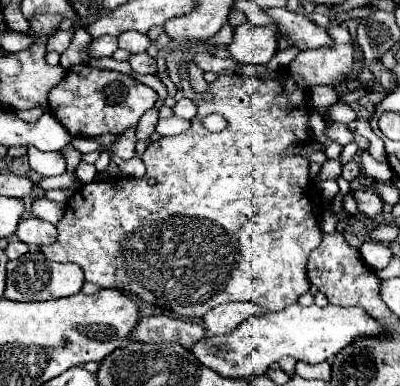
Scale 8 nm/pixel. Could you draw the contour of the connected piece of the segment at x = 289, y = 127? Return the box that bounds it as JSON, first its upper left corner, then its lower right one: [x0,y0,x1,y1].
[41,25,353,319]

